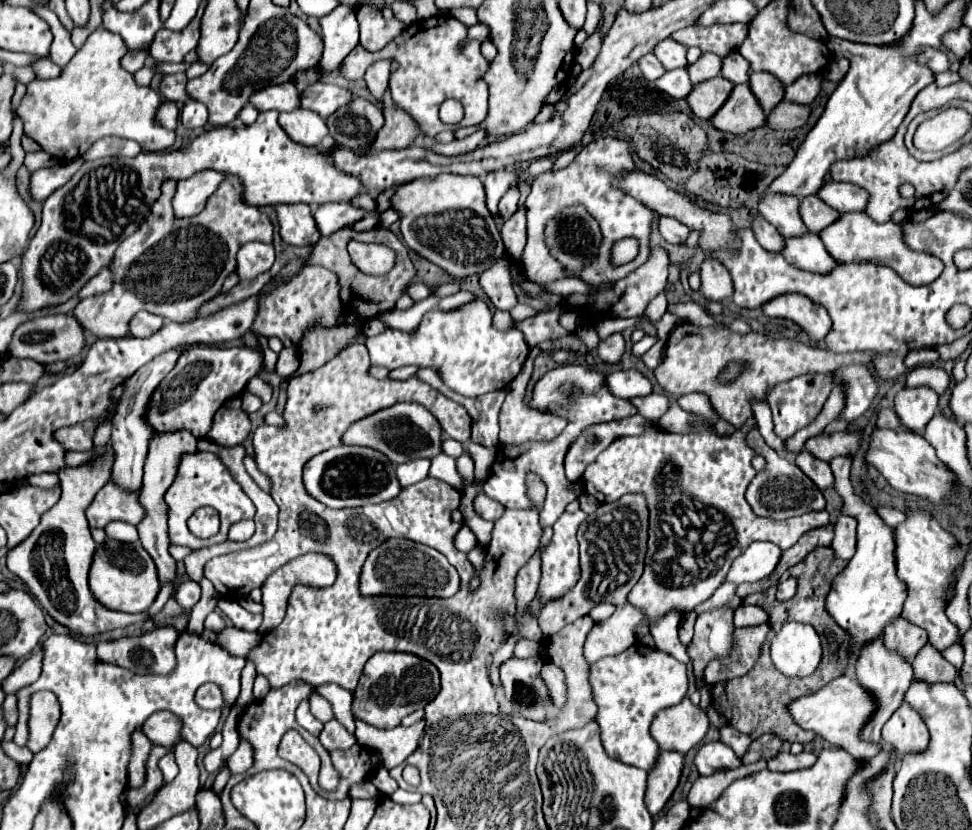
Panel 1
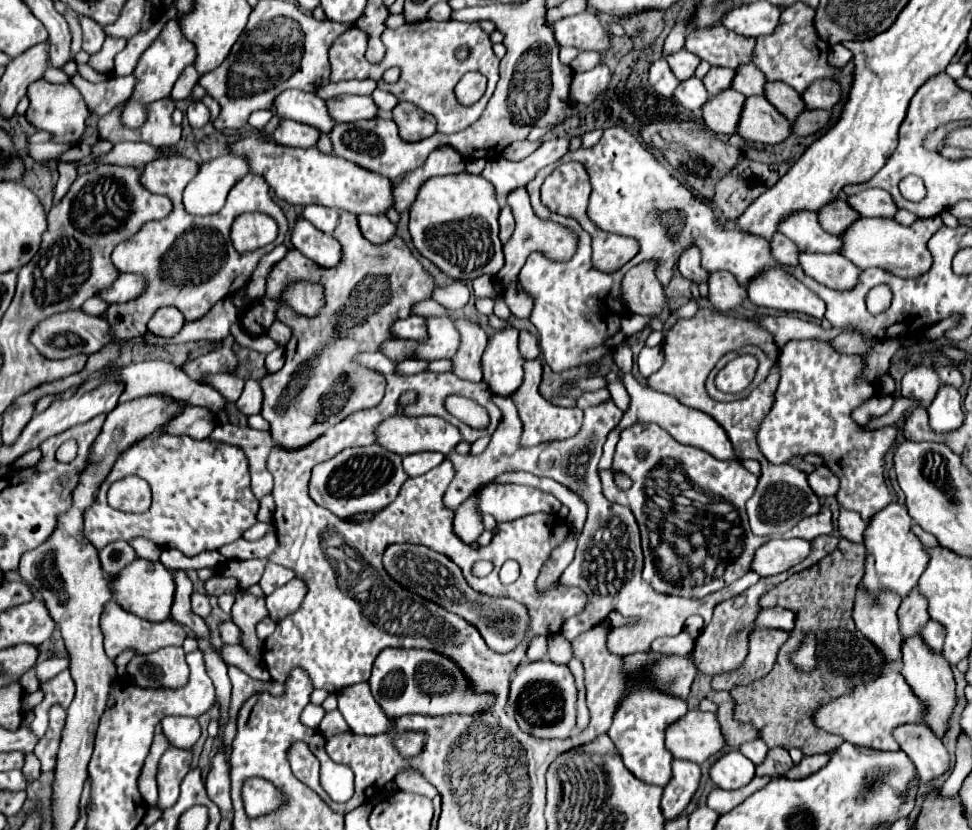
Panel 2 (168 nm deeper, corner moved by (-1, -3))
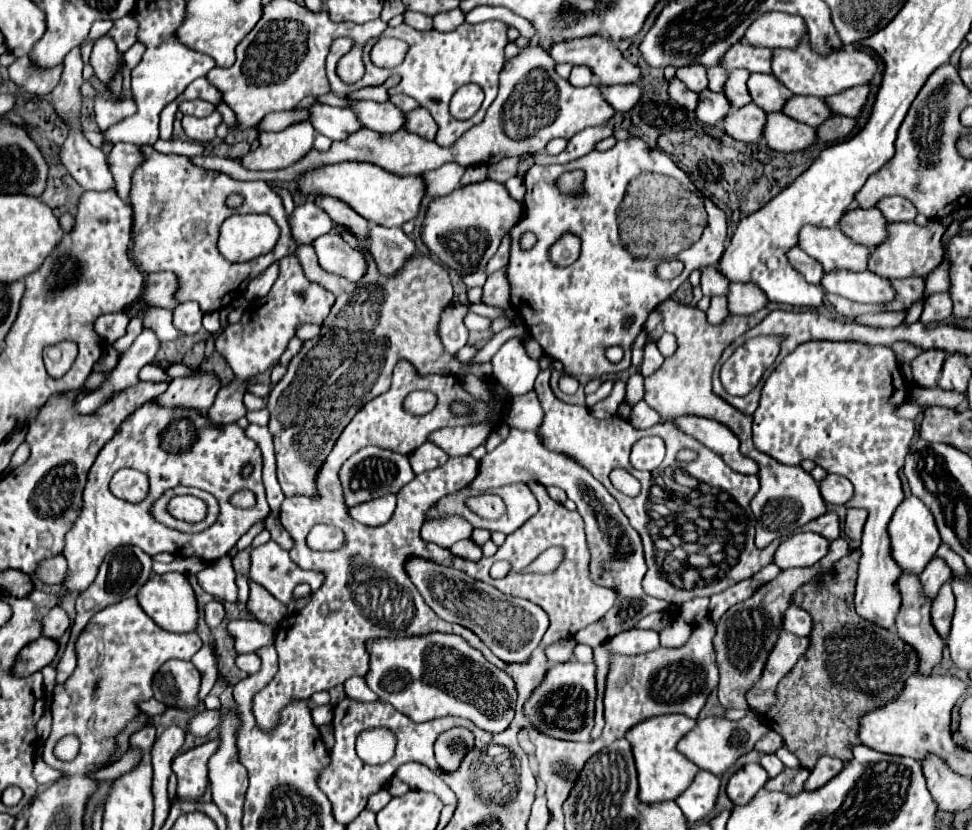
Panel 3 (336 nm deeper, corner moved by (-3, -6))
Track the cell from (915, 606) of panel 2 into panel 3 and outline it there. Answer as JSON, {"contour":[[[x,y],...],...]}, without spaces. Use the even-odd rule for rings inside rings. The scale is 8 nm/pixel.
{"contour":[[[931,559],[927,571],[923,571],[923,575],[919,575],[919,581],[921,581],[921,595],[927,597],[927,599],[935,599],[939,589],[943,587],[943,583],[951,577],[951,569],[939,559]]]}

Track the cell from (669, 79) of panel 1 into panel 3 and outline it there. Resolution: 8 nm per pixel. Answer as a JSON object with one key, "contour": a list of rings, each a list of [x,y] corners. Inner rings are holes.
{"contour":[[[709,89],[699,93],[699,103],[695,109],[695,115],[699,121],[717,125],[729,111],[731,111],[731,105],[727,103],[727,97],[723,93],[715,93]]]}

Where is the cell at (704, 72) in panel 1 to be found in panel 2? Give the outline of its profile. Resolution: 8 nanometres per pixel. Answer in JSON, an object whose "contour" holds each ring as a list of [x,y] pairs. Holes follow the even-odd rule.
{"contour":[[[713,66],[709,70],[709,74],[703,78],[703,82],[705,82],[707,92],[711,96],[717,96],[719,92],[725,92],[725,90],[731,88],[733,76],[735,76],[735,70],[731,70],[731,68],[717,68],[717,66]]]}

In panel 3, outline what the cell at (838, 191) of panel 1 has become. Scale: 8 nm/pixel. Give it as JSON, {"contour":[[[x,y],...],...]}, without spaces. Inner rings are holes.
{"contour":[[[883,197],[883,199],[879,199],[879,203],[875,207],[885,215],[885,219],[889,223],[893,223],[893,221],[895,223],[897,221],[913,221],[915,215],[917,215],[915,207],[903,197]]]}

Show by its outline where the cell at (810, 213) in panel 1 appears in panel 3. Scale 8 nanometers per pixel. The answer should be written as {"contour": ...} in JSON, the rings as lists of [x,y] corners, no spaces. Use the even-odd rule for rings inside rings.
{"contour":[[[851,209],[839,219],[839,229],[853,241],[869,249],[885,239],[885,217],[879,209]]]}

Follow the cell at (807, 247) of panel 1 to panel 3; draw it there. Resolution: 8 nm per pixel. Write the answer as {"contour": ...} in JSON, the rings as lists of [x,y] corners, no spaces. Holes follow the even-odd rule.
{"contour":[[[827,271],[821,287],[857,303],[887,303],[895,295],[889,281],[871,271]]]}

